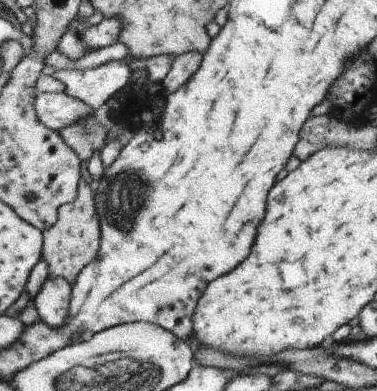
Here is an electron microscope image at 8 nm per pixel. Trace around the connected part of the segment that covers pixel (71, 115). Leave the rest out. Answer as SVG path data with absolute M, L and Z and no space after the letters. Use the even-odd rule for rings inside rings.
M64 92L61 93L40 93L33 99L32 104L34 115L37 121L41 123L44 127L49 130L59 130L60 128L65 128L74 122L77 122L80 118L89 117L90 120L93 119L93 110L89 108L85 103L80 100L72 99L68 97Z

